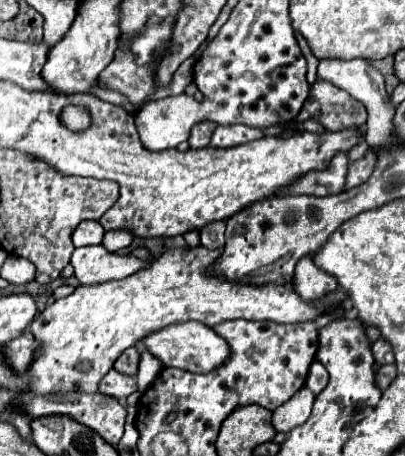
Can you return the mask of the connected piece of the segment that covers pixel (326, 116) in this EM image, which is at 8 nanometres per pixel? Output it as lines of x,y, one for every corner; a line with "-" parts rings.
318,80
310,88
310,96
294,122
302,122
308,118
320,120
328,132
334,132
350,126
364,126
366,108
362,106
362,102
354,100
342,88
326,80

